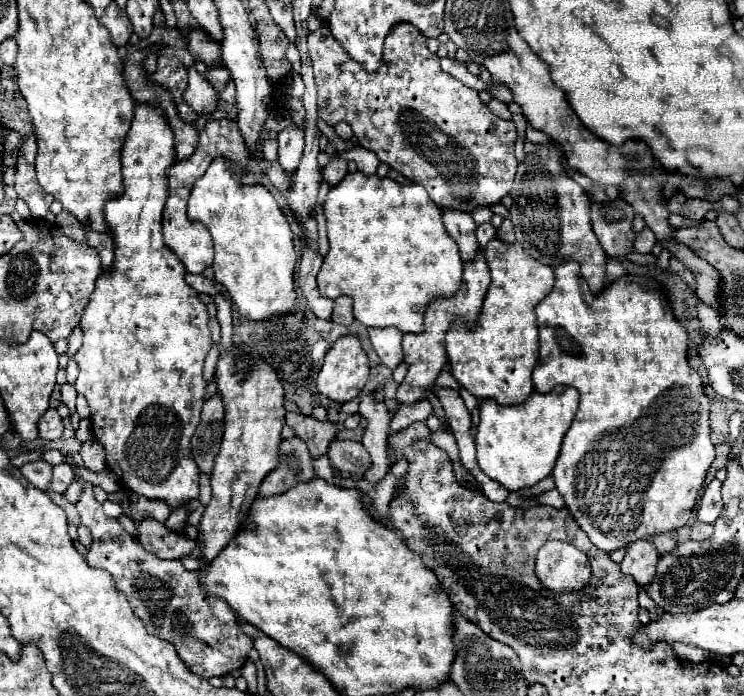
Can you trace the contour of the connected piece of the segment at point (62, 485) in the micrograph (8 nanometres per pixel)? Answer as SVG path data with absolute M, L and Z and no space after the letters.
M63 462L63 464L57 464L57 466L53 466L51 490L55 490L55 492L63 494L63 492L67 490L67 486L71 484L71 480L73 480L73 470L71 470L71 466L69 466L67 462Z

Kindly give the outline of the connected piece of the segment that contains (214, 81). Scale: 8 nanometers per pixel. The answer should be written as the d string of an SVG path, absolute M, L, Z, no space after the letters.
M211 66L211 68L207 70L207 80L211 82L211 86L213 86L217 92L223 92L223 90L225 90L225 84L227 84L227 80L229 80L227 68Z

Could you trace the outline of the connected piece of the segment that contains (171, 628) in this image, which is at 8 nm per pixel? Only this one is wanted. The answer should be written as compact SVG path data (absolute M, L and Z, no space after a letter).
M83 482L83 496L75 506L81 524L95 526L91 528L93 544L87 552L87 562L93 568L107 570L115 578L117 588L127 596L133 612L143 620L149 634L171 642L185 666L207 680L227 676L245 664L253 640L239 630L237 614L227 602L205 592L195 572L185 570L181 562L155 558L133 536L123 534L119 522L106 516L102 503L95 500L89 482Z

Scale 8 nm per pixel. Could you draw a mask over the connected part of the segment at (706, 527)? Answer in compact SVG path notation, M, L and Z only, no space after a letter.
M695 522L693 528L691 528L691 540L697 540L697 542L711 538L711 534L713 534L713 526L711 526L711 524Z

